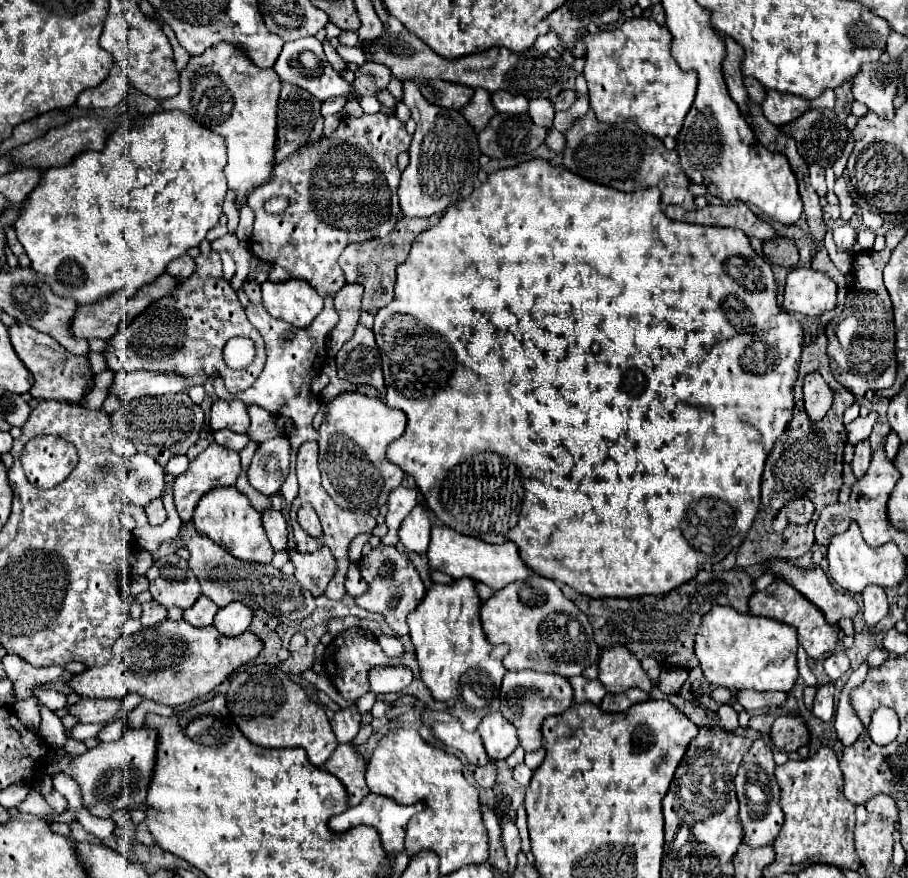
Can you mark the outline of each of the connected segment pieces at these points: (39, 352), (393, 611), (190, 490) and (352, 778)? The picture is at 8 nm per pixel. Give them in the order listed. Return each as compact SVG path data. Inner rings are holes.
M12 324L8 328L12 346L18 354L18 358L24 362L24 366L32 372L34 376L34 386L30 394L38 400L60 400L60 402L78 402L90 388L92 388L92 378L90 378L90 368L88 368L88 358L86 356L76 356L62 348L54 338L48 334L36 332L32 326L26 324Z
M378 546L372 548L366 556L362 556L362 560L358 562L360 574L368 584L368 592L364 592L362 596L356 598L356 606L368 610L368 612L376 612L382 614L388 622L388 626L394 630L396 636L408 636L408 624L406 624L406 616L410 612L414 612L418 608L418 602L422 602L426 588L414 568L414 564L410 562L410 558L404 552L398 552L394 546ZM384 564L392 566L392 572L388 576L380 574L380 568Z
M212 442L202 454L198 454L190 462L190 468L174 480L174 504L176 504L176 510L182 518L182 522L188 522L192 518L192 510L196 508L202 494L206 494L208 490L218 488L218 486L234 486L238 474L240 474L240 456L238 456L238 452L226 450L224 446L218 446L216 442Z
M340 744L334 754L324 762L322 766L326 772L334 774L348 792L348 806L356 806L362 802L362 798L370 792L364 780L366 764L356 754L352 744Z

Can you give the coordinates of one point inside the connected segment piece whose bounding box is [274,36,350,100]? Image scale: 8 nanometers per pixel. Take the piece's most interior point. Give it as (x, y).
(303, 63)

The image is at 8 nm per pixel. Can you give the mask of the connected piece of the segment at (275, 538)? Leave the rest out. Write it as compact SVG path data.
M266 510L262 514L262 522L268 534L268 540L274 548L274 552L282 552L288 548L288 530L286 530L286 520L278 510Z

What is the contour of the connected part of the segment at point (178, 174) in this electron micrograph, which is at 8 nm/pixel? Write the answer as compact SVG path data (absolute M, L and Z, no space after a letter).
M162 110L162 112L154 112L148 116L142 116L138 120L126 120L122 124L118 124L118 128L106 138L106 146L100 152L88 150L78 154L78 158L74 158L70 164L60 166L60 168L50 168L42 174L40 184L28 194L24 208L20 212L20 216L14 222L16 228L16 236L20 240L20 244L24 246L28 258L32 260L32 270L42 276L42 280L54 290L54 294L58 296L70 296L74 298L78 304L90 304L106 294L116 294L118 290L128 290L130 294L134 294L138 288L142 288L144 284L152 282L156 276L160 276L168 262L172 262L174 258L182 256L184 252L188 252L190 248L198 246L204 238L206 232L218 224L218 218L222 214L222 202L226 196L226 176L224 176L224 166L226 166L226 144L224 138L216 132L212 132L210 128L198 124L194 118L190 118L186 112L176 110L172 114L172 110Z

